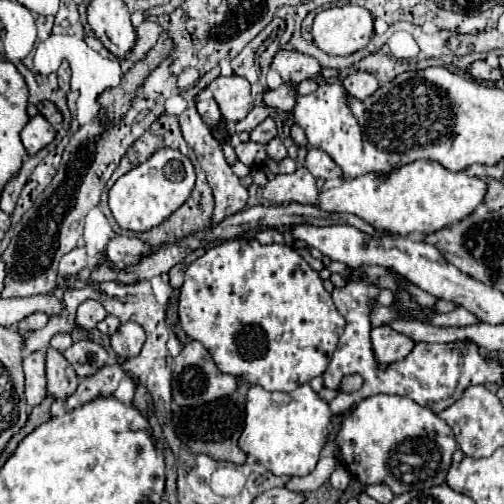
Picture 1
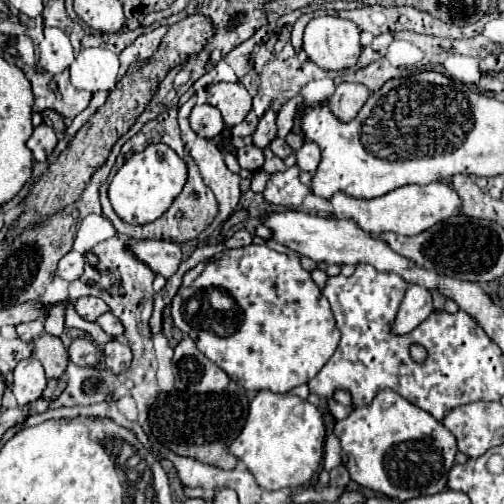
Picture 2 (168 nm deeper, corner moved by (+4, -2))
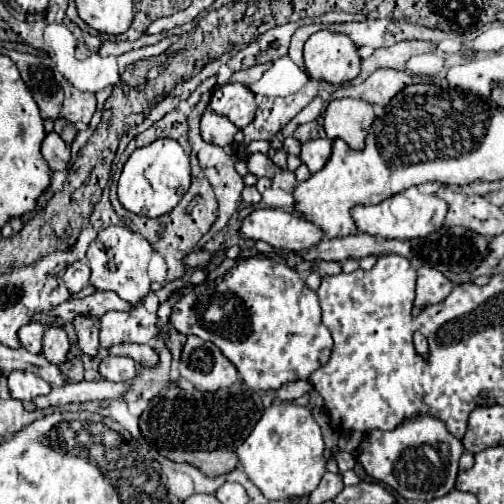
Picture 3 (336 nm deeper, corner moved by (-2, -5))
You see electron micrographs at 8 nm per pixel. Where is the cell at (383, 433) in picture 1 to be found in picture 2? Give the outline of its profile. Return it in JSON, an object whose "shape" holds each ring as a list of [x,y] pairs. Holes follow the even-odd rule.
{"shape":[[[390,388],[376,394],[376,398],[356,408],[348,418],[336,422],[334,434],[340,440],[342,446],[342,464],[346,466],[350,478],[358,482],[360,486],[366,486],[370,490],[376,490],[388,498],[396,498],[400,502],[410,500],[420,494],[438,494],[446,488],[446,476],[452,468],[454,456],[456,456],[456,438],[450,430],[444,428],[442,422],[438,422],[432,414],[424,412],[422,408],[410,404],[400,394],[392,392]]]}

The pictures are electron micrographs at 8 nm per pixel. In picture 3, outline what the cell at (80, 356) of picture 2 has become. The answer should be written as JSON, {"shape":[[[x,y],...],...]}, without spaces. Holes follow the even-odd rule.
{"shape":[[[78,315],[72,321],[76,335],[78,335],[78,345],[84,355],[94,357],[98,351],[98,331],[100,331],[100,319],[92,315]]]}

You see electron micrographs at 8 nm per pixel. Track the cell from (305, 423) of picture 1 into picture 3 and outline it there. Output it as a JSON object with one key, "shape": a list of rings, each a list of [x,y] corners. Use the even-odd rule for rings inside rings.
{"shape":[[[294,403],[270,405],[236,453],[248,479],[270,501],[300,499],[310,495],[326,471],[320,427],[308,407]]]}

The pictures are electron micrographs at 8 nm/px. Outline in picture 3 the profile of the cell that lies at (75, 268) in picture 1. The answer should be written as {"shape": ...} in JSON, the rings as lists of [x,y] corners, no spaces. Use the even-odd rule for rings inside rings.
{"shape":[[[76,261],[76,263],[68,265],[68,269],[64,273],[64,283],[72,295],[78,293],[80,289],[84,289],[88,285],[88,279],[90,279],[90,267],[84,261]]]}

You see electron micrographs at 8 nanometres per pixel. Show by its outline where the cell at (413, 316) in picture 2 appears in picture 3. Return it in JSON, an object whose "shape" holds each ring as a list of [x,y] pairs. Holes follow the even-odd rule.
{"shape":[[[420,267],[418,269],[418,285],[416,285],[416,301],[414,301],[414,315],[420,313],[424,305],[440,303],[450,295],[454,283],[434,267]]]}

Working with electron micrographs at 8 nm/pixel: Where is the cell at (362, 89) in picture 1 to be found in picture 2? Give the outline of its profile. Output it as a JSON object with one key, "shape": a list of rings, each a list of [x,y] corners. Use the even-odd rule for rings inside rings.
{"shape":[[[342,82],[336,86],[334,96],[328,100],[328,106],[340,120],[352,120],[360,112],[368,96],[370,90],[364,84]]]}

